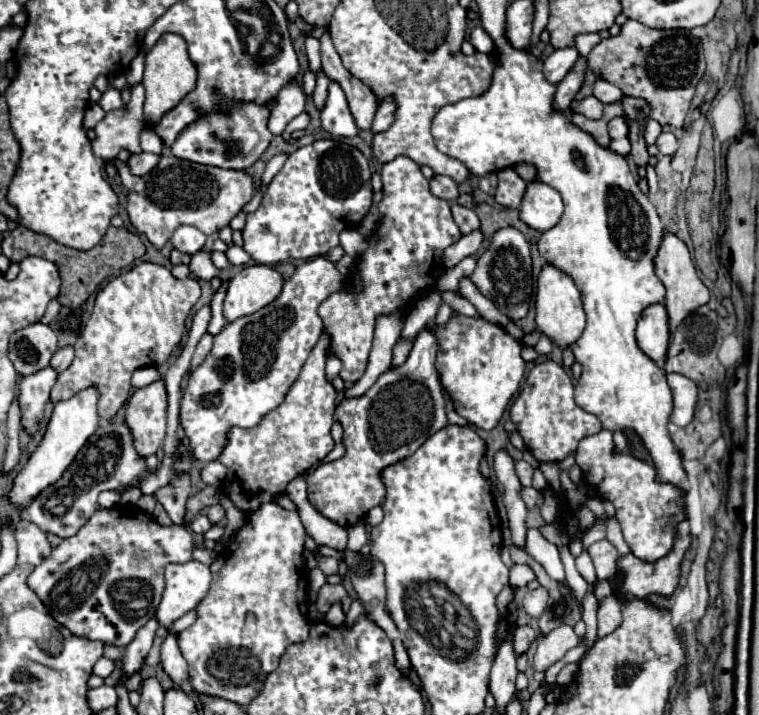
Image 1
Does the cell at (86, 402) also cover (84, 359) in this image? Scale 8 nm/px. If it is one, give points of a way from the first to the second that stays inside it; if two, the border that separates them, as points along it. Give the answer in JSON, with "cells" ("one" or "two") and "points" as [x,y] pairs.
{"cells":"two","points":[[55,403],[73,398],[81,390],[97,387],[99,393],[97,412],[101,422]]}

